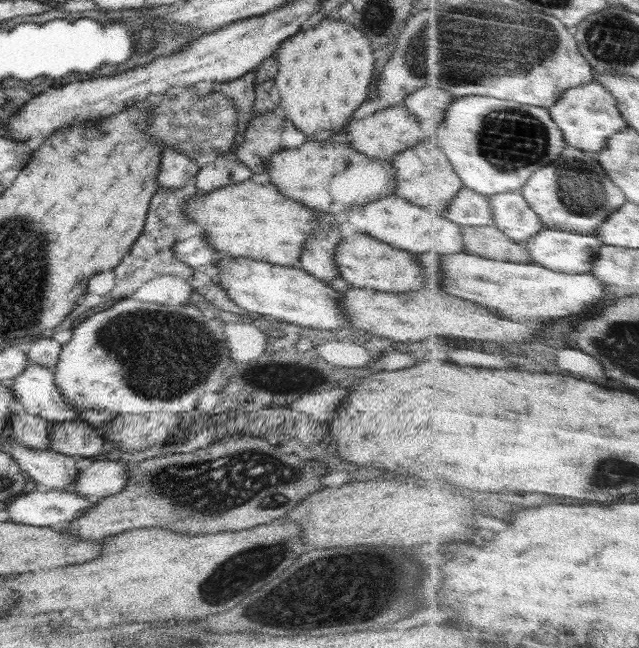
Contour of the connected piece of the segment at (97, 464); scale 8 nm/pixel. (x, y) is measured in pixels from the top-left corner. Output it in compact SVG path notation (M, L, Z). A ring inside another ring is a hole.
M109 460L87 462L77 479L64 490L92 500L103 499L120 492L129 475L129 466Z

